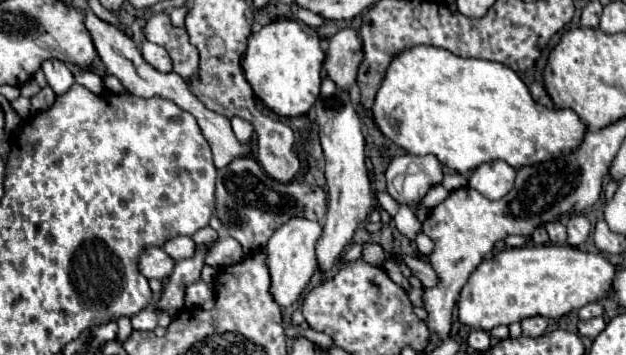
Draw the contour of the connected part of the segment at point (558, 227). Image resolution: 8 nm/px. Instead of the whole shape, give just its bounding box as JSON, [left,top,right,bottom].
[546,222,566,244]

